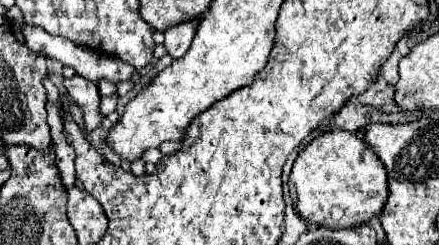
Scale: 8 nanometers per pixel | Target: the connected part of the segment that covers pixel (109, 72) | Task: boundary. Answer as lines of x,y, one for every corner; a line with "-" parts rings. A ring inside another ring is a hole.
22,26
22,34
24,34
24,40
26,40
26,46
32,50
32,52
38,52
38,54
44,54
48,58
54,58
58,62
62,62
64,66
72,66
76,70
78,76
86,76
88,80
100,80
100,78
106,78
110,82
120,82
120,80
130,80
132,72
134,72
134,66
122,62
118,56
96,56
90,48
84,48
84,46
76,46
72,44
70,40
62,38
62,36
52,36
48,34
46,30
42,28
32,28
32,26

